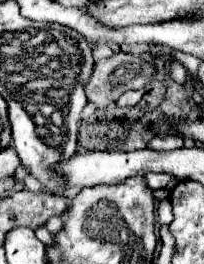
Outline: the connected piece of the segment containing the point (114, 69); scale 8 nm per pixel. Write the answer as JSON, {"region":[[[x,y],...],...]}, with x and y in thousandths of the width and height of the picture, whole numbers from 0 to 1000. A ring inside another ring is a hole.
{"region":[[[574,201],[456,246],[456,284],[417,314],[426,390],[515,413],[632,345],[701,337],[750,299],[750,254],[642,201]]]}

